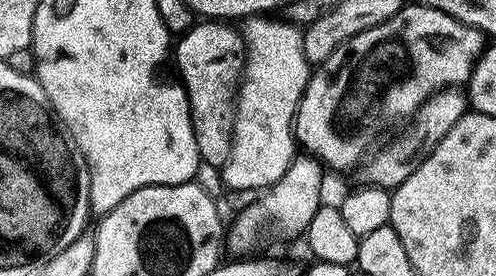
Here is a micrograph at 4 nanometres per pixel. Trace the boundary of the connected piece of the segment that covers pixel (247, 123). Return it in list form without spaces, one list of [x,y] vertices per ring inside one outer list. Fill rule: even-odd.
[[[257,16],[247,19],[242,26],[246,45],[246,69],[236,108],[236,140],[230,160],[222,167],[225,184],[236,192],[268,191],[286,176],[292,162],[298,157],[296,122],[300,113],[300,101],[308,91],[310,63],[308,54],[304,51],[301,27],[294,26],[287,20],[271,22],[272,20],[268,16]]]

